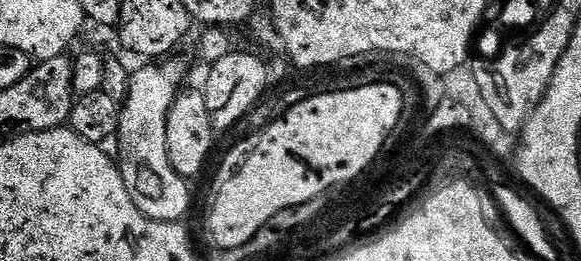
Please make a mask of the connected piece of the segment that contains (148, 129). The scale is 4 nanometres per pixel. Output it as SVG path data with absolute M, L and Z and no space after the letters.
M157 61L152 65L141 65L138 71L132 72L129 80L129 92L125 102L121 104L121 120L115 136L117 151L121 154L119 166L123 185L127 185L127 193L131 193L131 201L148 219L158 219L162 225L173 225L189 211L190 184L171 165L171 157L167 153L167 117L171 113L171 105L182 90L181 82L185 79L185 71L173 61Z

